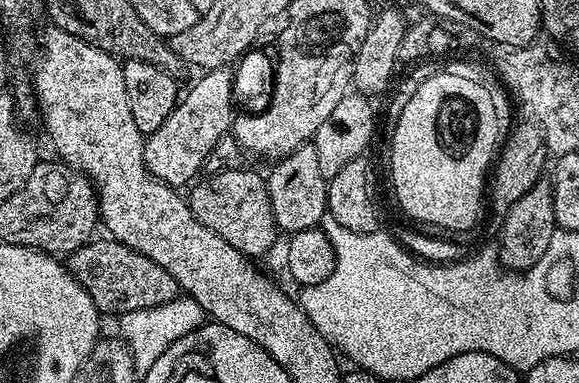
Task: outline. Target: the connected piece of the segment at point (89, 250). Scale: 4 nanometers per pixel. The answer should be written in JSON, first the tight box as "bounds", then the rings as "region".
{"bounds":[67,238,180,316],"region":[[[110,238],[90,239],[75,253],[68,255],[67,268],[80,286],[88,292],[99,314],[120,316],[145,307],[155,307],[178,297],[180,286],[161,265]]]}

